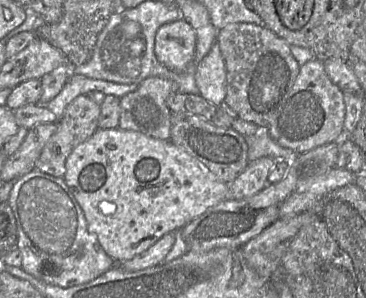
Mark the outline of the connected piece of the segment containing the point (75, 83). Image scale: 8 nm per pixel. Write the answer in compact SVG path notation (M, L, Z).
M71 75L62 91L44 106L53 112L59 120L65 108L80 95L99 91L106 96L113 95L121 98L125 94L135 91L137 87L136 84L119 84L100 79L90 79L82 75Z

